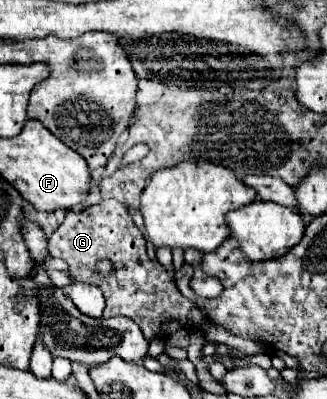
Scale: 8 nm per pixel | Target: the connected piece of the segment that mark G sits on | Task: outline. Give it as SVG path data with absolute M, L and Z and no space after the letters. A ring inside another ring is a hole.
M102 200L102 204L90 206L84 212L70 212L64 224L48 238L48 244L52 258L62 258L70 264L72 280L92 282L102 288L106 298L104 318L128 316L140 324L148 340L168 338L176 330L188 328L190 310L198 308L196 302L184 298L166 268L156 258L148 256L144 236L132 222L124 204L116 200ZM104 258L114 264L114 274L110 276L102 276L96 268L96 264Z

